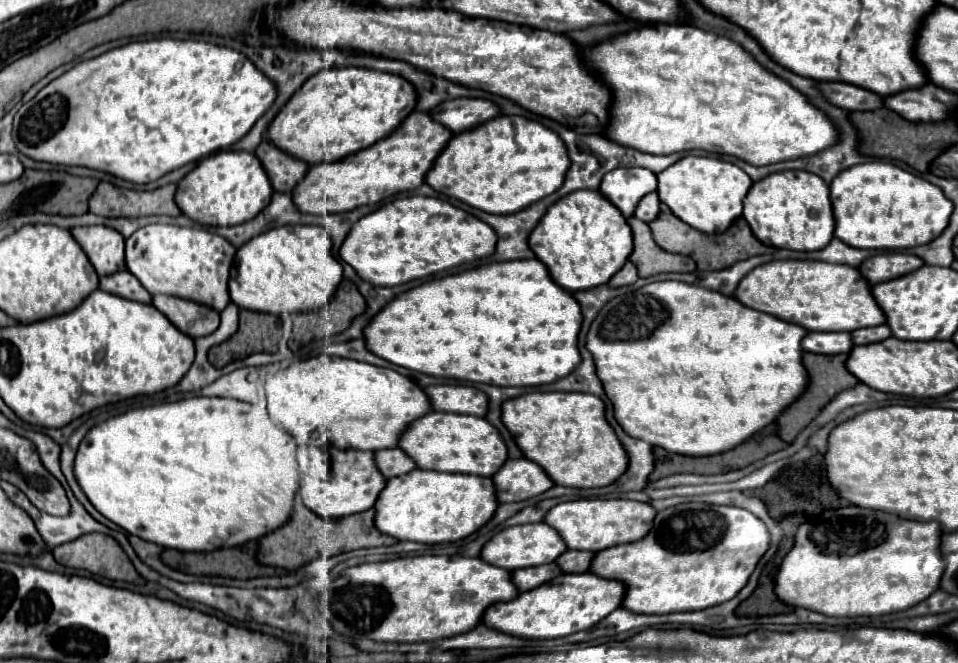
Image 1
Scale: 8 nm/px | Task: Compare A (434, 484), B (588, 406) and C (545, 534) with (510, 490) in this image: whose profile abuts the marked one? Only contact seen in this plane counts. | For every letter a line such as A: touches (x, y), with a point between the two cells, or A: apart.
A: touches (494, 489)
B: touches (541, 469)
C: apart

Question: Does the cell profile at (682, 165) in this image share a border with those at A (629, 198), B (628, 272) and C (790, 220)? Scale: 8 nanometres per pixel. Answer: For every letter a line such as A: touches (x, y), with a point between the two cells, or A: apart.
A: touches (656, 182)
B: apart
C: touches (744, 197)

